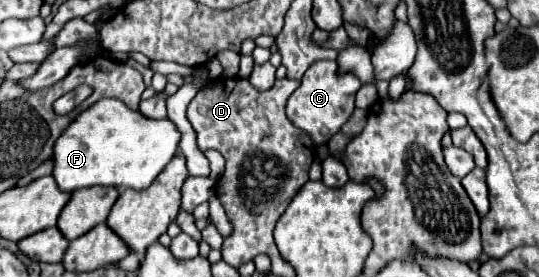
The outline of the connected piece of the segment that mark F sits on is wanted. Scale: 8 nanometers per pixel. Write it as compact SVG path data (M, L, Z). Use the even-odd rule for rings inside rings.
M105 98L83 110L53 146L53 178L63 192L89 186L145 190L177 154L179 130L171 120L149 120L129 110L121 100Z

